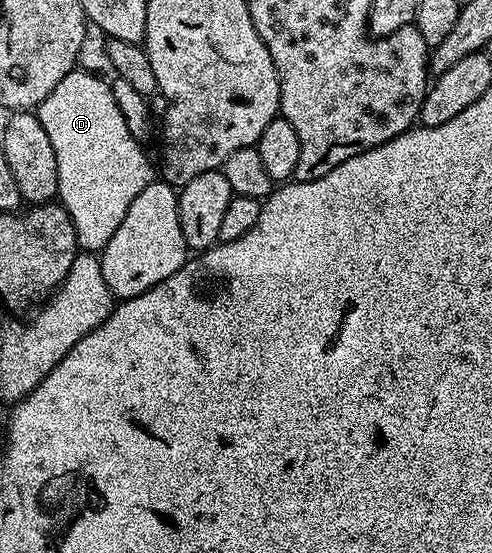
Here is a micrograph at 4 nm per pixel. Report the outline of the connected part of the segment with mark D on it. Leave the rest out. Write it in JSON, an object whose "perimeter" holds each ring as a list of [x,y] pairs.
{"perimeter":[[[82,68],[71,70],[53,91],[37,107],[37,116],[41,127],[45,127],[45,135],[49,135],[49,143],[53,143],[53,155],[57,155],[57,194],[58,204],[69,215],[75,228],[75,244],[80,250],[98,254],[113,237],[113,231],[125,219],[125,211],[129,211],[129,203],[145,191],[157,173],[151,170],[151,161],[145,150],[139,146],[137,138],[131,134],[127,126],[127,117],[121,106],[115,102],[115,93],[99,77],[91,73],[82,73]]]}

